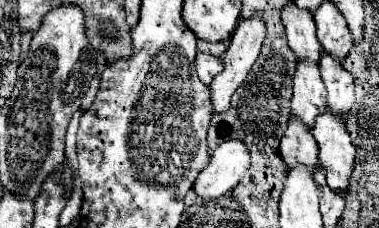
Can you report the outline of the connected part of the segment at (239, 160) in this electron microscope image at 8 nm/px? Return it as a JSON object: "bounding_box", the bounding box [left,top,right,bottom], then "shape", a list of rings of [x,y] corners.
{"bounding_box":[193,140,249,200],"shape":[[[239,140],[223,142],[211,156],[211,162],[197,176],[193,190],[199,198],[211,200],[229,194],[249,168],[249,150]]]}

